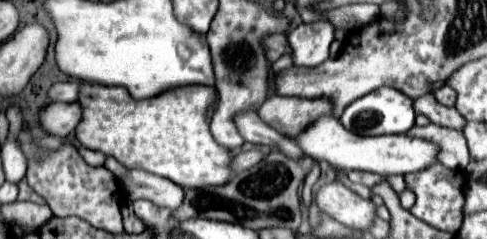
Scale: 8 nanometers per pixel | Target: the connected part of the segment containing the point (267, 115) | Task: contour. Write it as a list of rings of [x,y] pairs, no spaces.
[[[272,93],[266,103],[260,107],[260,119],[266,121],[280,133],[290,137],[306,131],[306,125],[312,125],[322,115],[332,115],[332,101],[328,97],[320,99],[300,99]]]

